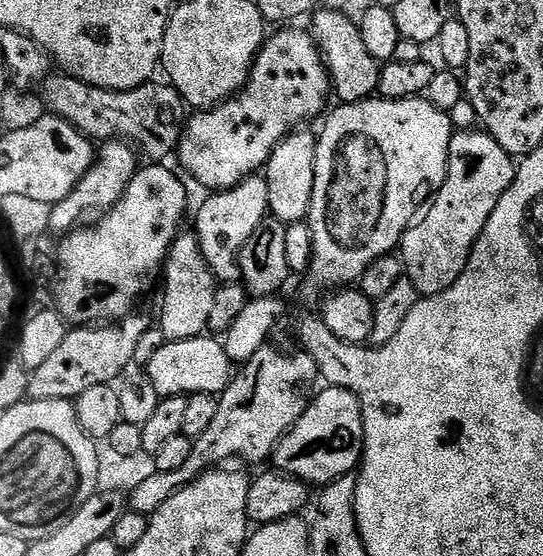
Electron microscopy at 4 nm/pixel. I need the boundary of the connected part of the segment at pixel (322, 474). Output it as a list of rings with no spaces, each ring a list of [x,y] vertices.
[[[326,386],[324,390],[311,399],[299,421],[295,421],[292,429],[277,442],[271,456],[276,470],[317,489],[339,477],[354,474],[365,447],[363,409],[359,405],[359,397],[342,387]]]

